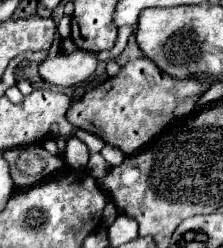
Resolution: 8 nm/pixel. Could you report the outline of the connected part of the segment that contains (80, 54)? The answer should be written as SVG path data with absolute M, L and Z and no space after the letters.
M76 50L70 54L58 54L54 58L46 58L40 64L40 76L60 88L74 86L82 80L86 80L96 70L96 54Z

